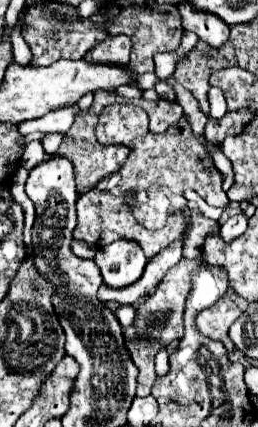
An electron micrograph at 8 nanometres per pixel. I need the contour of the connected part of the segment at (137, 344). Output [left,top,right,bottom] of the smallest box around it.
[124,257,208,397]

